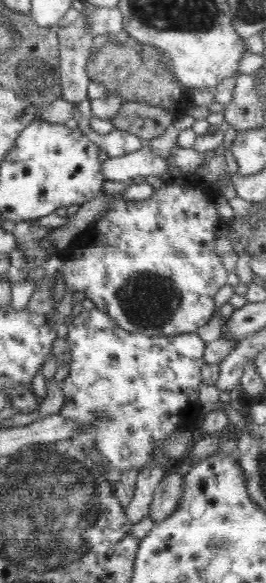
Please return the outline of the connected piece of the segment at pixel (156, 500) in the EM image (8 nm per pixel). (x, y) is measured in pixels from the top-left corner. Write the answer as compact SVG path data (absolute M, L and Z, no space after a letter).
M176 470L166 474L154 492L149 518L155 523L160 523L170 517L180 505L184 488L185 475L180 475Z

